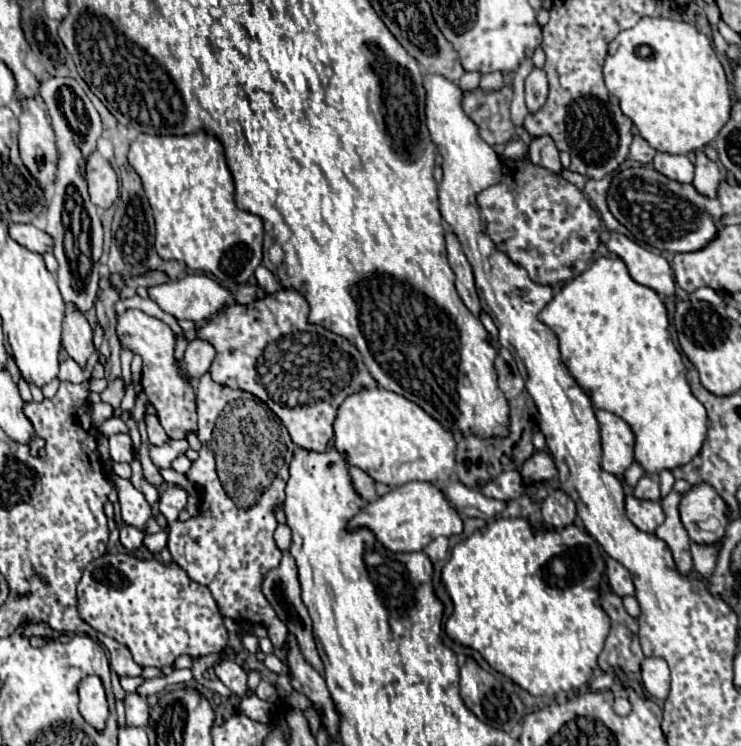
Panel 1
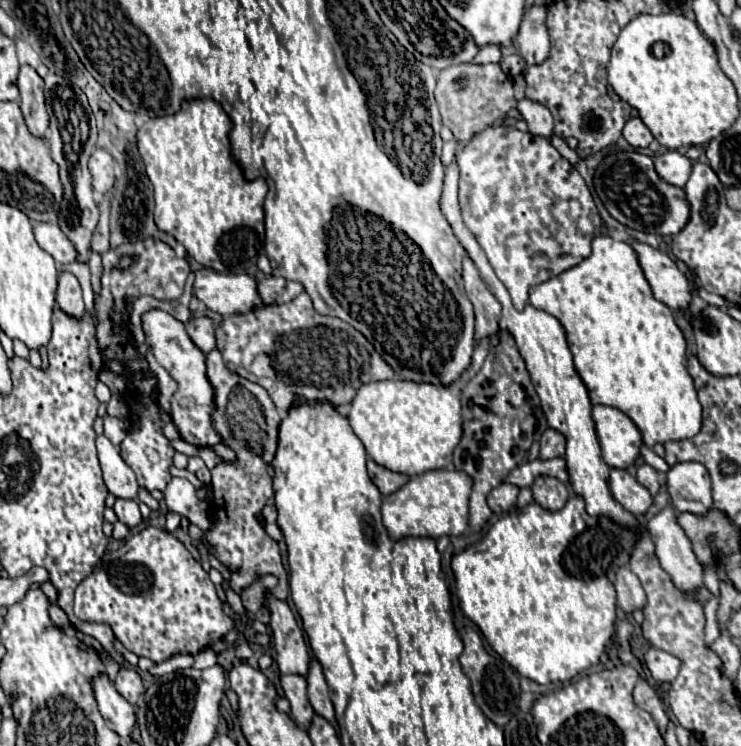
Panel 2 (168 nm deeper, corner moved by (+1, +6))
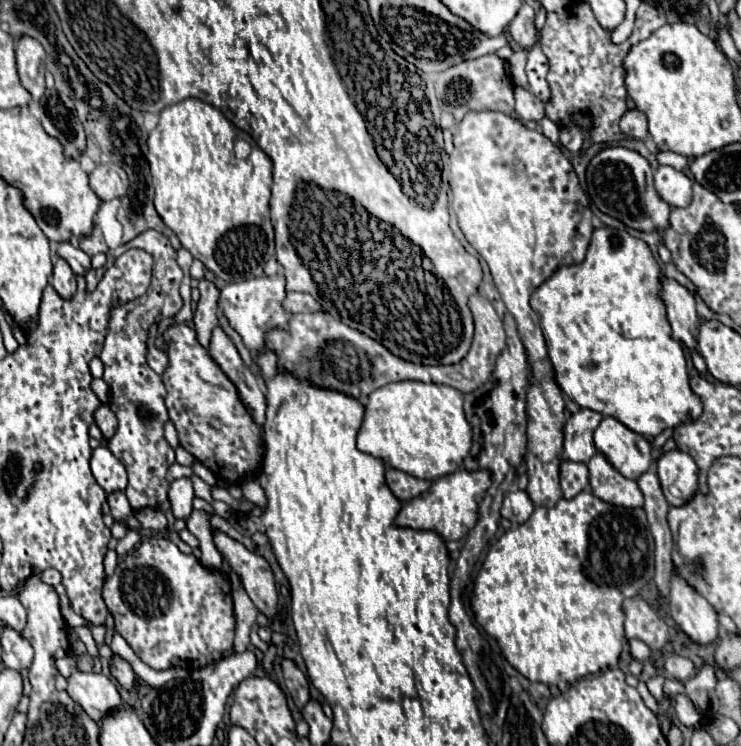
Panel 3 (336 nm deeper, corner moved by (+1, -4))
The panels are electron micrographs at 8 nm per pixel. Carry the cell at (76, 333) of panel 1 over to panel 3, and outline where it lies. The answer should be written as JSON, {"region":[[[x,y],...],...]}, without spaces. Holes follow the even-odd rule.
{"region":[[[60,258],[54,262],[54,274],[52,274],[50,284],[64,300],[70,300],[76,294],[76,276],[68,268],[68,264],[64,264],[64,260],[60,260]]]}

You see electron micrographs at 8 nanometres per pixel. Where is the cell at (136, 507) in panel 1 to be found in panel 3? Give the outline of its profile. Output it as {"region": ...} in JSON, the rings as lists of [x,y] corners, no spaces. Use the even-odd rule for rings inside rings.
{"region":[[[98,446],[92,452],[90,466],[96,482],[104,488],[106,494],[124,492],[124,488],[128,486],[128,474],[122,460],[118,460],[106,446]]]}

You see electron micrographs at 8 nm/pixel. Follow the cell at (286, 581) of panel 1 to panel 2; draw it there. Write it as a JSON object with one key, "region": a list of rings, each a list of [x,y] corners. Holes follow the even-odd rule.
{"region":[[[312,660],[310,672],[308,672],[308,700],[310,700],[316,714],[324,716],[328,722],[332,722],[332,726],[336,726],[334,706],[332,706],[332,700],[330,700],[330,690],[328,690],[328,684],[324,682],[322,668],[316,660]]]}

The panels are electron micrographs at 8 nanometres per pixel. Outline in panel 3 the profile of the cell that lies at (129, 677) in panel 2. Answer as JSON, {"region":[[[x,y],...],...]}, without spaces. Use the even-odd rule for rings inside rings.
{"region":[[[114,656],[114,660],[110,662],[110,670],[112,670],[112,676],[120,682],[120,686],[122,686],[126,692],[134,690],[136,674],[134,674],[132,666],[130,666],[126,660],[122,660],[120,656]]]}

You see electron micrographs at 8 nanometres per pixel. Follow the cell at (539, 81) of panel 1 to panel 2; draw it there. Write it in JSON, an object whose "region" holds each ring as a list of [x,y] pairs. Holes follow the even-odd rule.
{"region":[[[526,4],[524,18],[514,42],[518,42],[520,56],[526,60],[526,64],[540,64],[544,58],[548,58],[550,40],[546,28],[546,6]]]}

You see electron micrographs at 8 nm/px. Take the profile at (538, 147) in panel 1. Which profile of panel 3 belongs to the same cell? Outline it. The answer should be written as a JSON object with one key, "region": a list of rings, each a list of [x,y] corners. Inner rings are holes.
{"region":[[[514,88],[514,98],[516,98],[516,114],[520,120],[540,122],[546,116],[544,114],[544,102],[540,98],[536,98],[530,90]]]}

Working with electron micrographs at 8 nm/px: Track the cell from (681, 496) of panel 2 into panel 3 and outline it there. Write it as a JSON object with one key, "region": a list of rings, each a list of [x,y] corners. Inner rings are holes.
{"region":[[[672,450],[658,458],[658,478],[670,506],[684,506],[698,492],[698,466],[680,450]]]}

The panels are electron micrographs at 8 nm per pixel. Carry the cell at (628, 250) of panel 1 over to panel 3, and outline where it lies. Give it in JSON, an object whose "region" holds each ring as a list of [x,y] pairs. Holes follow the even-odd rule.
{"region":[[[660,278],[660,300],[666,306],[668,322],[672,326],[672,336],[678,342],[684,342],[688,348],[696,346],[694,330],[696,330],[696,302],[686,286],[676,282],[674,278]]]}

